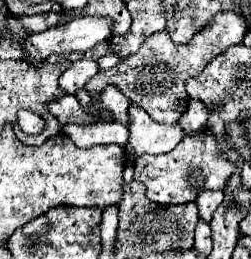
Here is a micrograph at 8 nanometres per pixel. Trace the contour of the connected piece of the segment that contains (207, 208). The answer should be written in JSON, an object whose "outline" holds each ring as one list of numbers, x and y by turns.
{"outline":[[203,191,199,197,197,197,197,207,199,207,199,215,205,223,211,221,213,217,213,211,219,207,219,203,223,201,223,191]]}

